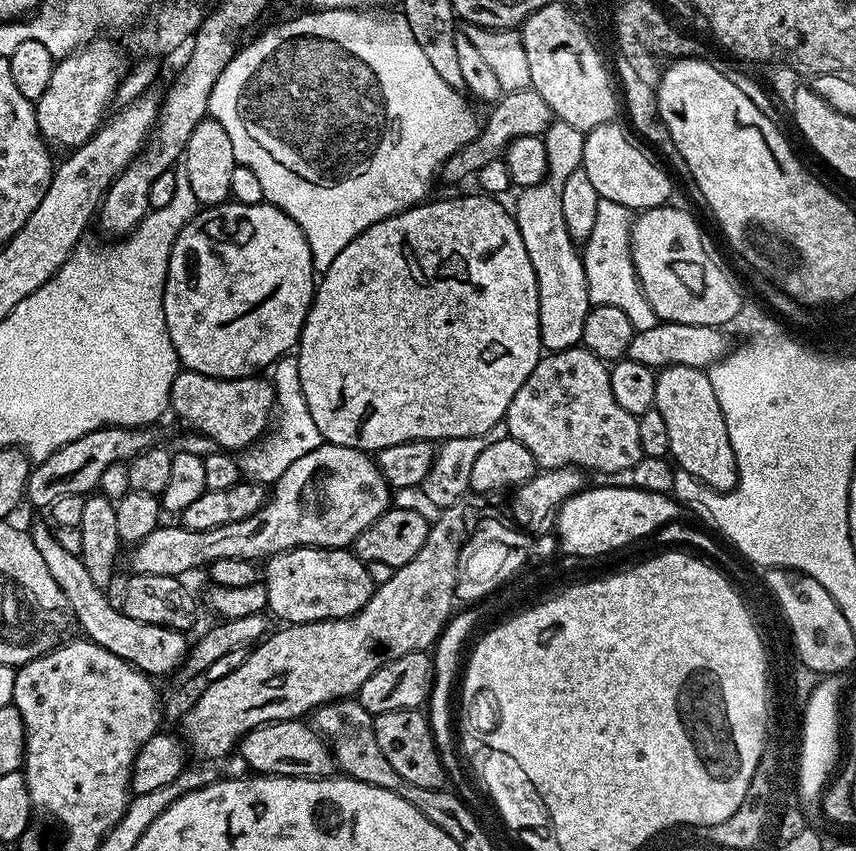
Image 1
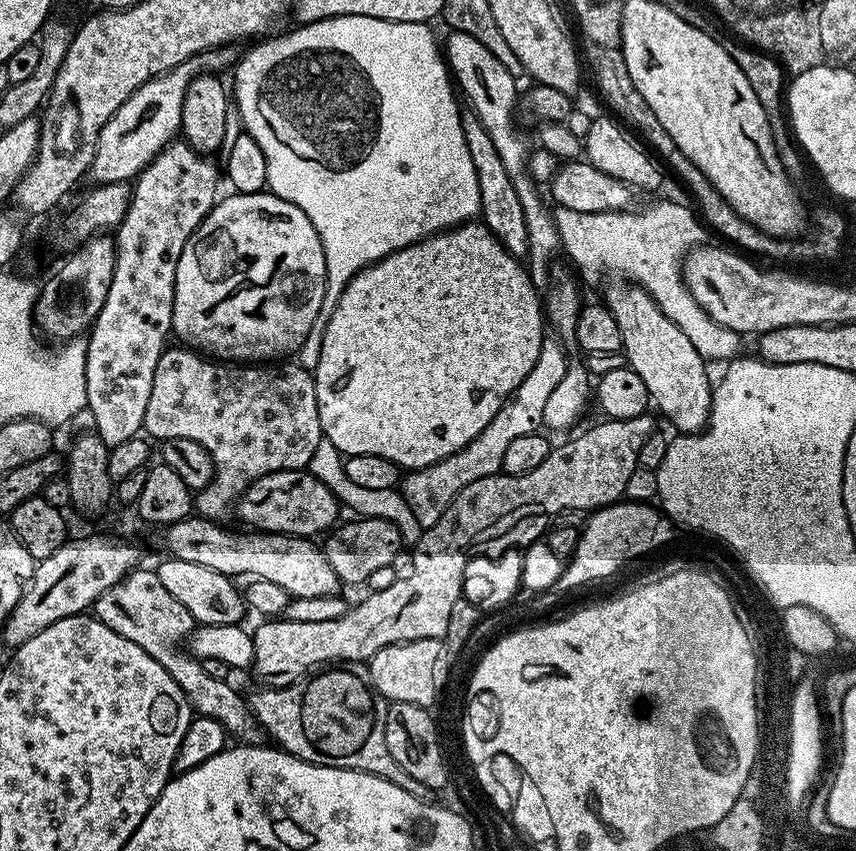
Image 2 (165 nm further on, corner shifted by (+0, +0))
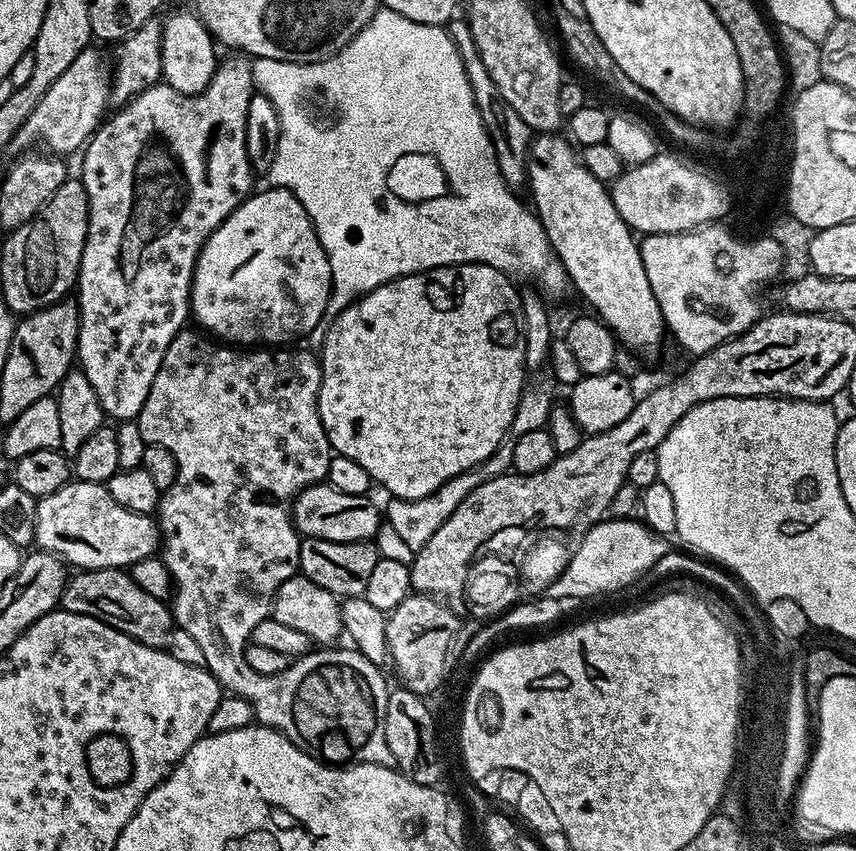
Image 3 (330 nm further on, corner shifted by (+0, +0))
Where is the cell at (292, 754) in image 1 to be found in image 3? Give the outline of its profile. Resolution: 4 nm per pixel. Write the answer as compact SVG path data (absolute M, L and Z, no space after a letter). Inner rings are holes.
M122 568L77 571L60 595L59 607L65 612L86 614L86 618L98 618L98 622L106 622L106 626L114 626L114 630L151 648L164 648L174 627L171 607L154 598L154 594L146 594L146 590L134 582L131 571Z

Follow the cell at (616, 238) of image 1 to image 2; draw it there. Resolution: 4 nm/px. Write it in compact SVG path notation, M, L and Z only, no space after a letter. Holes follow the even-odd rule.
M660 200L645 208L635 208L623 212L582 214L582 210L553 207L551 213L554 226L558 226L563 255L572 259L584 284L596 284L603 272L613 272L616 275L613 277L623 278L644 288L658 310L662 310L662 314L666 314L666 318L670 318L670 322L674 322L678 330L690 338L694 350L698 350L705 362L735 361L741 355L741 333L714 322L714 318L710 318L710 314L706 314L698 302L694 302L694 296L684 285L684 258L692 249L705 243L704 228L699 218L676 200Z

